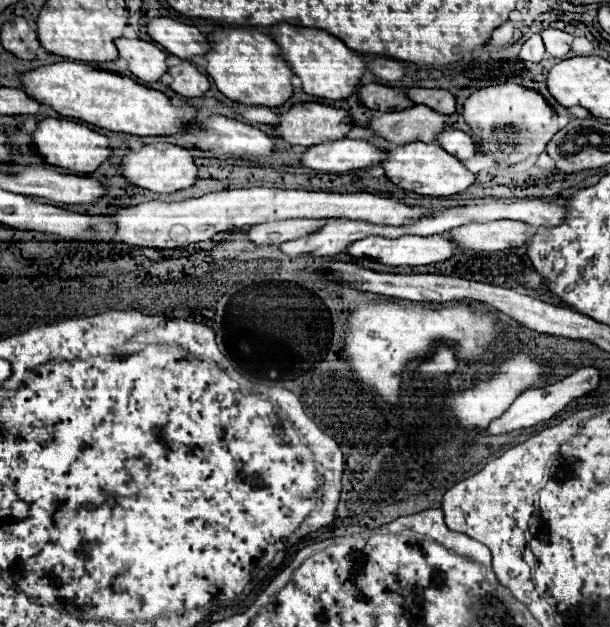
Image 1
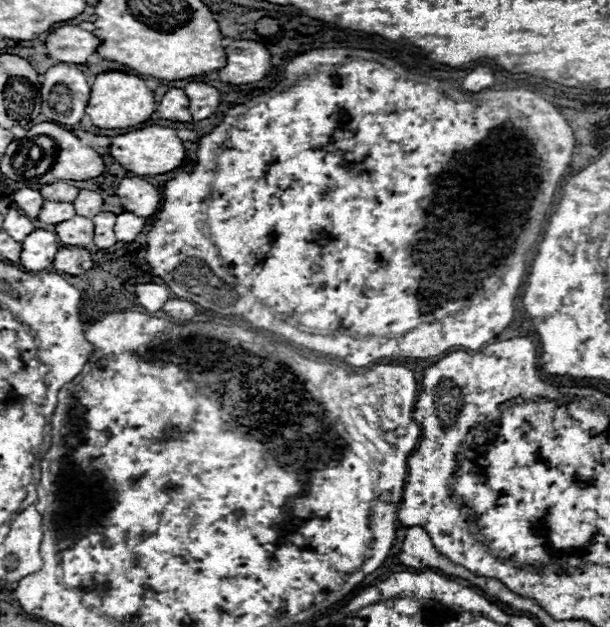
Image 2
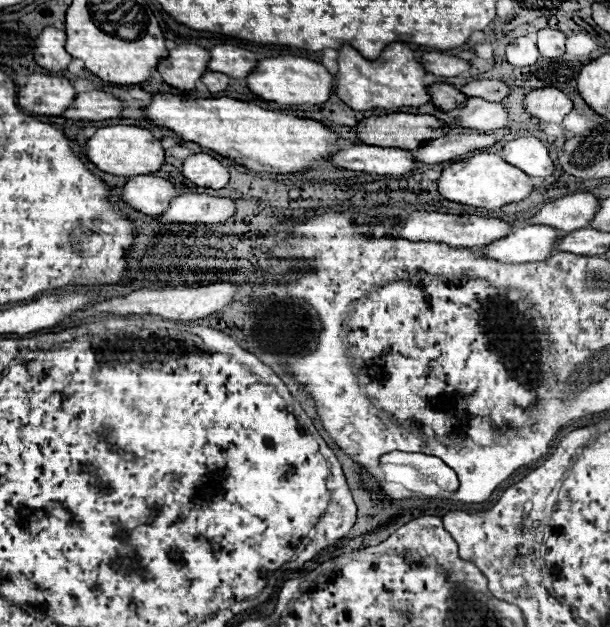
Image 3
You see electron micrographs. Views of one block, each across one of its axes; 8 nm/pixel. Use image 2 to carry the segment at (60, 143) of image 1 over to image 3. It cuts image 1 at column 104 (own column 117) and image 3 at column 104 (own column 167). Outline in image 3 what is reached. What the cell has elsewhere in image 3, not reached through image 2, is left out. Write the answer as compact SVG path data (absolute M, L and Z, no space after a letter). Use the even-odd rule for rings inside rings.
M124 124L98 128L96 134L90 136L88 142L84 144L84 154L98 170L114 176L152 174L160 170L160 166L164 164L164 150L160 140L156 140L150 130L138 128L138 126L124 126ZM110 128L116 128L116 130L110 130Z

